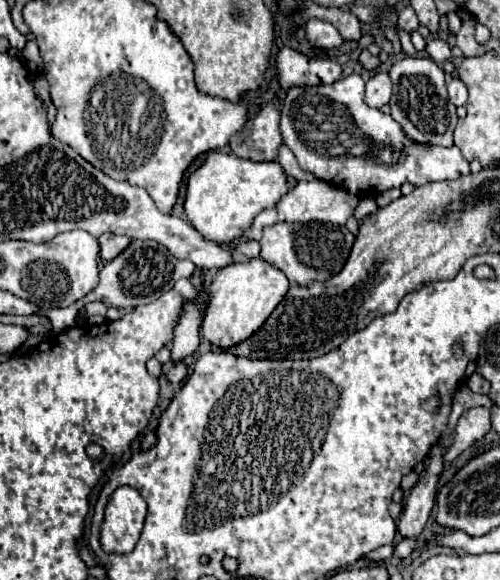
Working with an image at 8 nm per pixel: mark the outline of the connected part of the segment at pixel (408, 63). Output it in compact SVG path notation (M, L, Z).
M406 57L392 65L390 79L394 83L394 93L390 99L392 117L402 125L404 133L428 145L452 145L452 133L458 123L456 105L450 103L444 83L444 71L428 57Z

